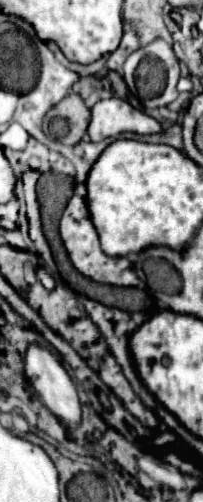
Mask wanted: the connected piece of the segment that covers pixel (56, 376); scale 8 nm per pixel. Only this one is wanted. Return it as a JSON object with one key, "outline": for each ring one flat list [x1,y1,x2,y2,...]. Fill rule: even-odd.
{"outline":[[30,344,26,350,24,364,26,364,26,378,30,380,32,388,36,390,36,394,40,396,44,406,54,416,58,416,62,424,66,424,66,426,78,424,80,422,80,400,76,394,76,386,74,386,72,378,68,376,68,372,64,370,64,366,58,362,58,358,50,350,46,350,38,344]]}

